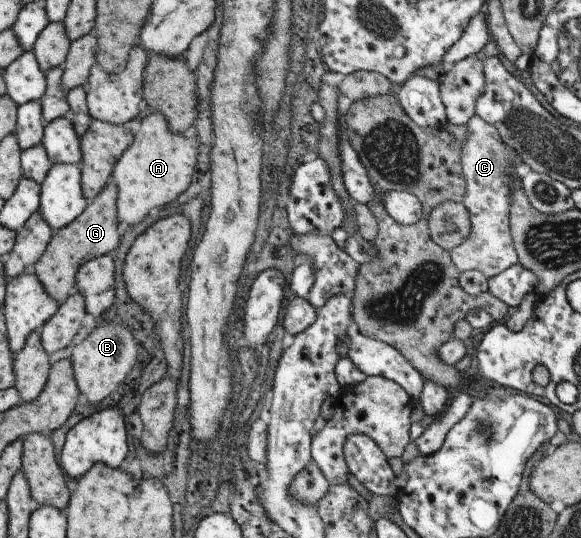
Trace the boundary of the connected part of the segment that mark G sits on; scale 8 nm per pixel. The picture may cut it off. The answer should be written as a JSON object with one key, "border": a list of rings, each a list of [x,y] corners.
{"border":[[[109,180],[90,202],[86,202],[84,210],[70,224],[53,232],[42,256],[29,270],[38,277],[46,294],[59,304],[74,290],[75,274],[81,264],[102,255],[110,255],[118,246],[120,235],[116,231],[116,199],[117,186]]]}

